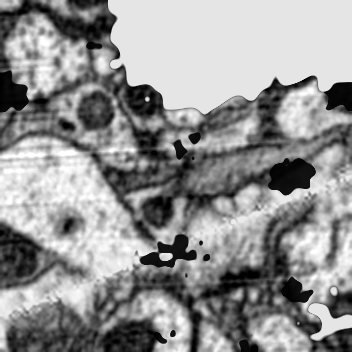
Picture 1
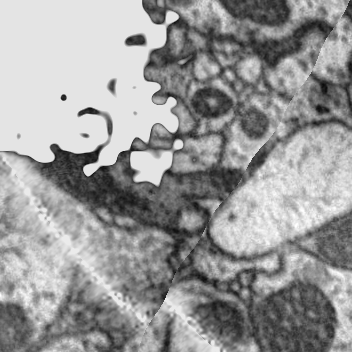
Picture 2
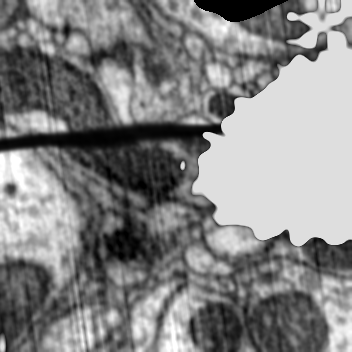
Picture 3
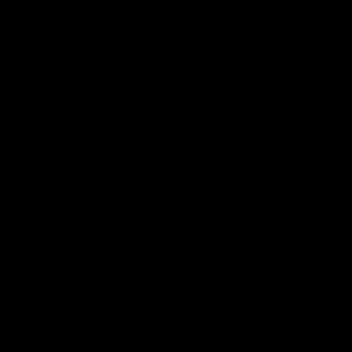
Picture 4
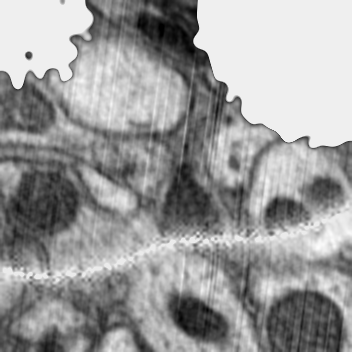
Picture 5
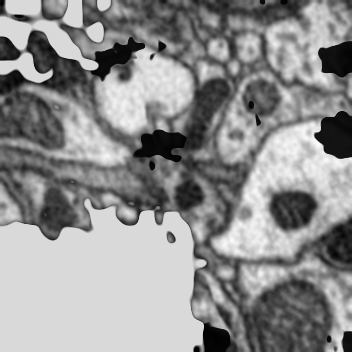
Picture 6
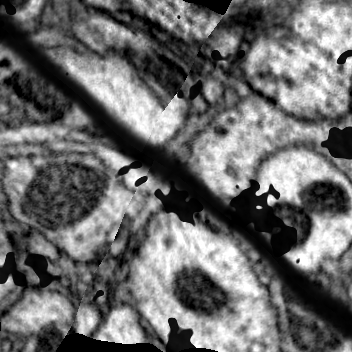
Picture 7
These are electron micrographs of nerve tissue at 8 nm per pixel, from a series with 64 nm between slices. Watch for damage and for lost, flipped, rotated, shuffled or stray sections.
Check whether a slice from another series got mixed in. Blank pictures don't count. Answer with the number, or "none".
none

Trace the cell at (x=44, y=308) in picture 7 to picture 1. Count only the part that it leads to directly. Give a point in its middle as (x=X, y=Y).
(x=276, y=336)

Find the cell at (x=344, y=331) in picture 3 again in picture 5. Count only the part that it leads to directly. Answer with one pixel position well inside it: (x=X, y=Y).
(x=321, y=329)

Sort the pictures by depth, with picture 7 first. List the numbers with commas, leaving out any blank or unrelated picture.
7, 5, 6, 1, 2, 3

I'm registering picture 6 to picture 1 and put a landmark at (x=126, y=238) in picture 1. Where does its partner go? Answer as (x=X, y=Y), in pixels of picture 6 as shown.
(x=231, y=225)

